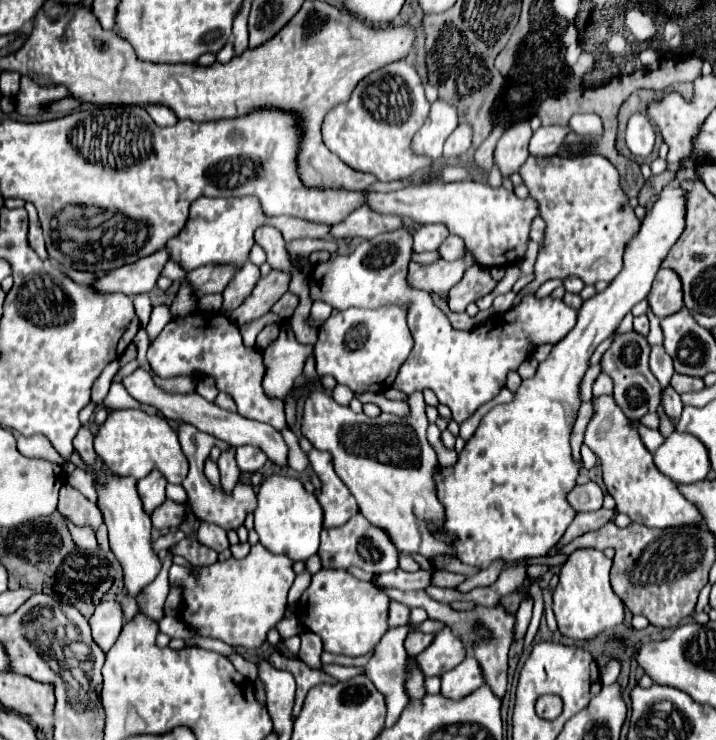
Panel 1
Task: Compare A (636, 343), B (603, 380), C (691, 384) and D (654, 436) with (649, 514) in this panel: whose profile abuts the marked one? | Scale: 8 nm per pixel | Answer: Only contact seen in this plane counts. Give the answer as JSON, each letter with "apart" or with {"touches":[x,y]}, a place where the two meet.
{"A":{"touches":[621,410]},"B":{"touches":[603,394]},"C":"apart","D":{"touches":[641,439]}}

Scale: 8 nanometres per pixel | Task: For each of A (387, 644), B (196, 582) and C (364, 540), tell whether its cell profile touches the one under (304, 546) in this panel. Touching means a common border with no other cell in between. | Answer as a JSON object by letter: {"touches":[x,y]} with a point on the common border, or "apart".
{"A":"apart","B":{"touches":[275,552]},"C":{"touches":[320,540]}}

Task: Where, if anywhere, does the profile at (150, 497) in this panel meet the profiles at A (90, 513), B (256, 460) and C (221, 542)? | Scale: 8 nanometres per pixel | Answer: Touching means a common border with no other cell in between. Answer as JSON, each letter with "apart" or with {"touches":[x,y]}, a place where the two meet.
{"A":"apart","B":"apart","C":"apart"}

